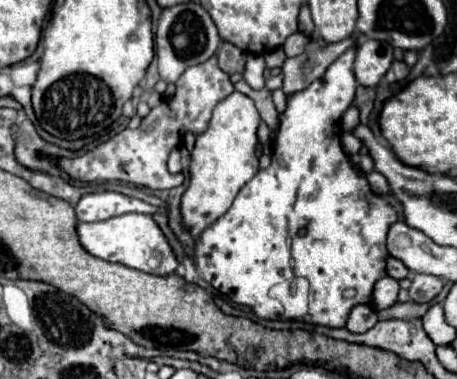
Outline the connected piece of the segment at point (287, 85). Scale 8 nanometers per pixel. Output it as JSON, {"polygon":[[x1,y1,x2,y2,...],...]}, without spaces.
{"polygon":[[357,35,349,37,349,41,339,41,333,45,325,45,325,47,315,47,315,49,307,49,305,53,287,59,283,65,283,93,287,97,307,89,313,81,321,79,323,73,327,71,327,67,341,55,345,53,353,43,355,43]]}

